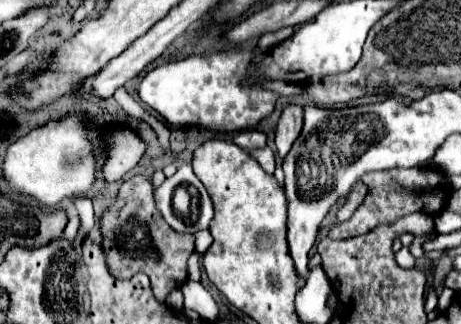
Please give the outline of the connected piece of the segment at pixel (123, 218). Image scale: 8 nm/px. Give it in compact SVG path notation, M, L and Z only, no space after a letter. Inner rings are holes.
M134 175L122 183L116 203L100 217L102 249L106 251L108 271L116 279L130 279L138 271L146 273L152 281L154 295L164 301L170 291L180 289L188 279L188 257L194 253L194 235L172 231L154 205L154 187L142 177Z

